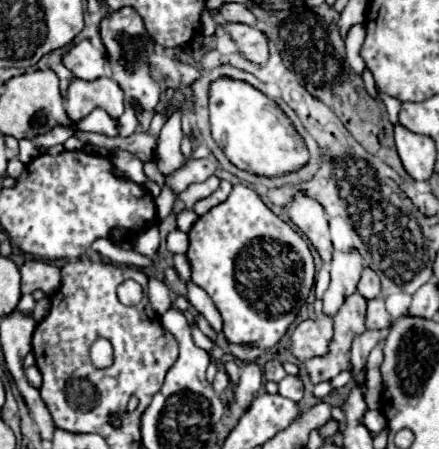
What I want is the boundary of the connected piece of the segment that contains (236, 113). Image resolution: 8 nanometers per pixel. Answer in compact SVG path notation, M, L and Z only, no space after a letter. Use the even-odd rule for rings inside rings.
M218 78L210 86L210 124L212 124L212 138L216 144L224 150L226 158L240 170L252 172L256 176L284 176L288 172L296 172L302 166L308 164L308 148L302 140L302 136L296 132L294 124L288 120L288 116L280 110L276 102L266 98L260 90L246 82L230 80L230 78Z

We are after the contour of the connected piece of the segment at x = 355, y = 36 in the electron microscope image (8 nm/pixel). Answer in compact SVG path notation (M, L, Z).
M354 24L350 26L348 34L346 34L346 58L348 58L348 64L350 68L356 72L356 74L362 74L362 70L366 68L362 56L360 56L360 48L364 44L364 38L366 38L366 28L364 24Z

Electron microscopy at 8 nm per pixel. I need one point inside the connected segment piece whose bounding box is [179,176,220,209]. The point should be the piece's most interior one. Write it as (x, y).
(194, 192)

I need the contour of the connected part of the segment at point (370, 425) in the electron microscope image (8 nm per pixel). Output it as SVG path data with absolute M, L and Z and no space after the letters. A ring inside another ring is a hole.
M366 410L364 418L362 418L362 424L364 424L370 432L378 432L378 430L382 430L382 428L386 426L386 420L384 420L384 416L382 416L380 410Z

